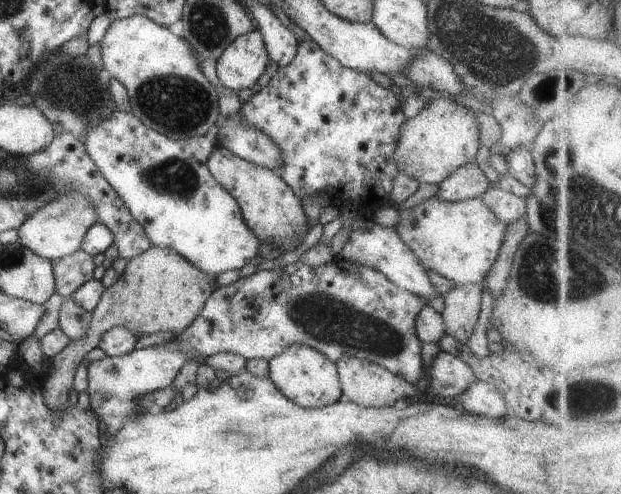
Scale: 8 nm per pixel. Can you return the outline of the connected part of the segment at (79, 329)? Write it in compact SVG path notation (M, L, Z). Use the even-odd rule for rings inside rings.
M71 297L63 299L59 311L59 329L61 329L71 341L79 340L91 326L93 312L87 312L81 308Z

